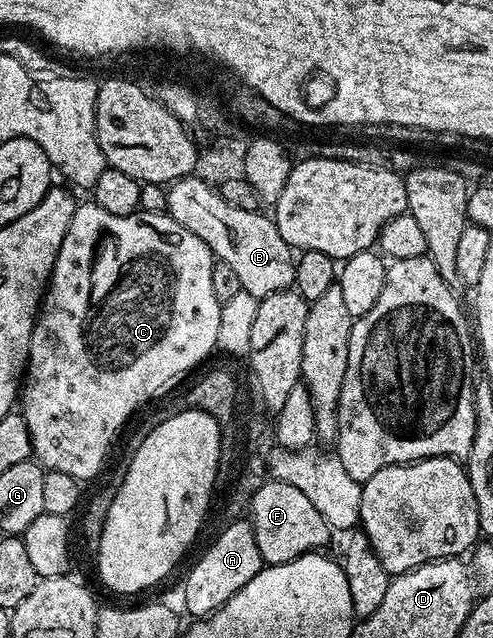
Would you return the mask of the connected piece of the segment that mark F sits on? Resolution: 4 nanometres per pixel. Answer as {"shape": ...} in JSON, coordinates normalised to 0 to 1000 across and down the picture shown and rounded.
{"shape":[[[540,752],[513,774],[513,785],[501,795],[503,810],[513,821],[517,853],[525,853],[531,882],[564,887],[590,878],[633,868],[645,859],[659,859],[671,829],[657,809],[623,784],[604,765],[580,755]]]}

